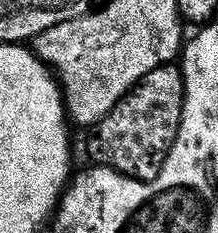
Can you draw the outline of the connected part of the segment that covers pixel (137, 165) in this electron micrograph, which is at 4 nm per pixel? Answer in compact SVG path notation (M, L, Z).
M176 62L162 63L141 78L104 117L94 123L89 135L89 155L94 164L112 167L121 175L146 181L154 179L177 136L185 86Z

